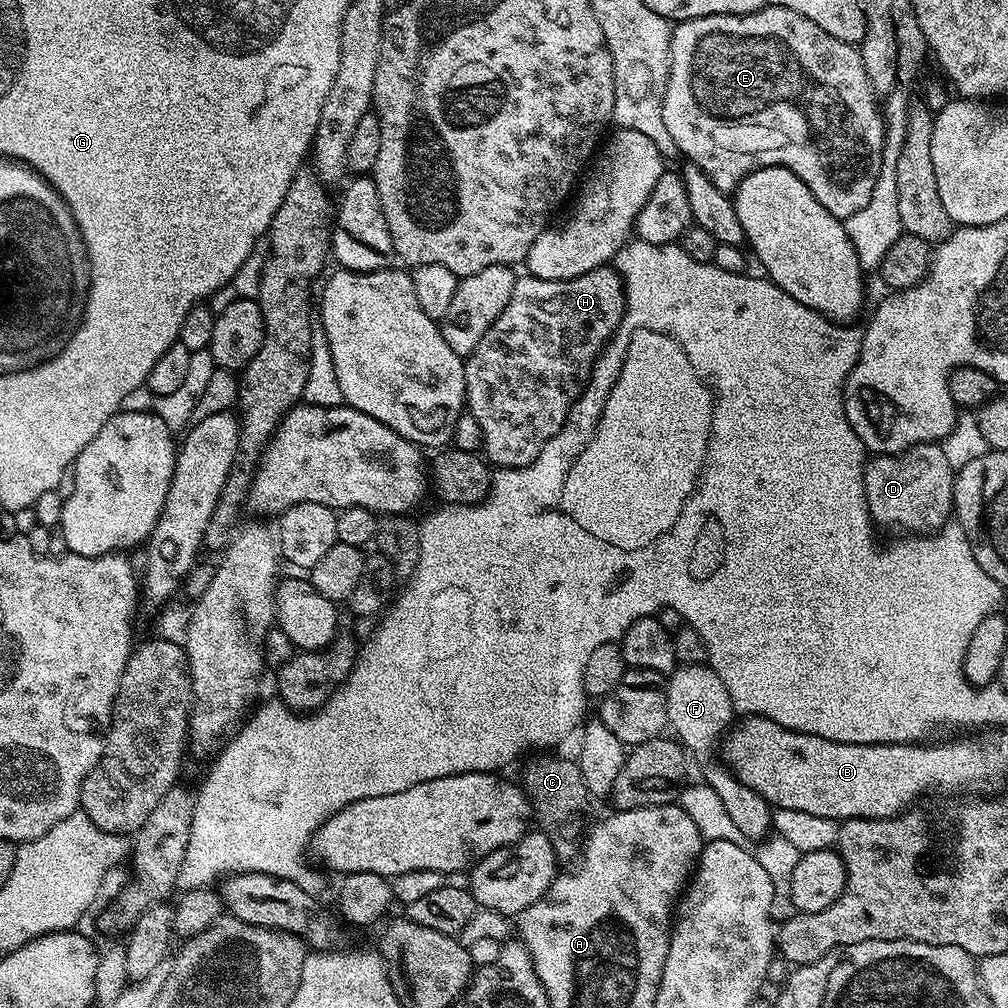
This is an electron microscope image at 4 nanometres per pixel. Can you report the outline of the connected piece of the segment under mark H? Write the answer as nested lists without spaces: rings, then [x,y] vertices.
[[[603,266],[578,278],[547,280],[517,275],[514,294],[506,310],[482,334],[482,342],[464,360],[464,399],[467,415],[478,422],[484,439],[483,455],[489,465],[524,468],[566,422],[572,403],[579,398],[592,375],[592,366],[611,340],[624,317],[624,283],[615,267]]]

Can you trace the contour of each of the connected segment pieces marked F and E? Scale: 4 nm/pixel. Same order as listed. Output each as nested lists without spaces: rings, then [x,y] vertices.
[[[707,663],[680,664],[672,669],[667,677],[664,689],[666,690],[666,714],[668,715],[668,728],[673,732],[675,739],[684,745],[689,753],[704,756],[712,747],[717,747],[718,741],[727,733],[734,720],[732,699],[718,674]]]
[[[782,6],[748,12],[745,16],[703,16],[697,20],[679,21],[672,29],[662,122],[666,122],[666,130],[670,133],[670,138],[674,138],[677,153],[681,157],[684,155],[683,159],[687,163],[697,164],[706,174],[706,178],[710,178],[710,182],[718,186],[718,190],[732,194],[750,173],[757,172],[760,168],[785,168],[808,187],[810,194],[814,194],[814,198],[818,198],[818,202],[822,202],[822,206],[826,206],[830,214],[841,218],[862,210],[870,202],[879,168],[882,166],[884,114],[881,101],[872,89],[870,78],[863,66],[859,47],[834,38],[834,34],[826,34],[826,30],[822,30],[822,26],[814,26],[810,18]]]

